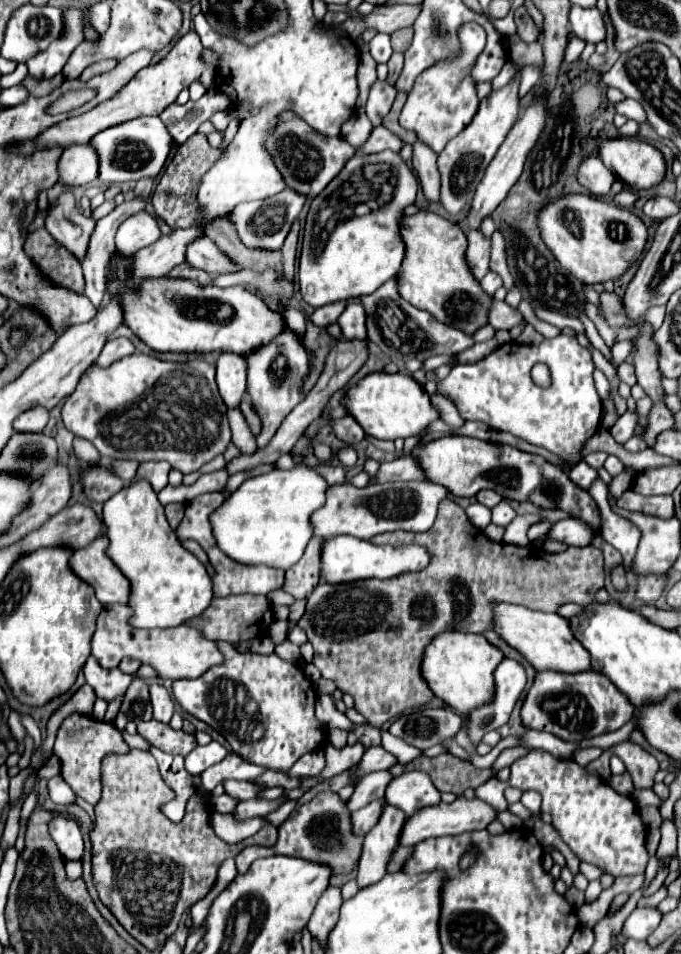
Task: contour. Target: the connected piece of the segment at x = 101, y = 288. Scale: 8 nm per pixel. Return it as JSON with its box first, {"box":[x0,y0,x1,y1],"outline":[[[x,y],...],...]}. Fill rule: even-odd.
{"box":[81,199,147,309],"outline":[[[133,199],[125,201],[123,205],[115,207],[107,217],[99,219],[95,225],[95,231],[89,241],[87,255],[81,263],[83,275],[85,275],[85,289],[83,295],[99,309],[105,293],[105,267],[107,259],[111,255],[111,249],[115,247],[115,231],[117,227],[133,213],[143,211],[147,205],[145,199]]]}

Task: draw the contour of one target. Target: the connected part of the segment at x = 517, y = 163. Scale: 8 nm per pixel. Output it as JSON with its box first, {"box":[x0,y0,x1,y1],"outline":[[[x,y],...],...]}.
{"box":[461,99,545,231],"outline":[[[535,99],[523,113],[521,117],[517,119],[517,123],[513,125],[513,129],[509,131],[507,139],[503,141],[503,145],[499,147],[497,155],[493,157],[493,161],[489,163],[485,175],[483,175],[483,181],[477,185],[475,189],[475,195],[473,195],[473,201],[471,201],[471,209],[469,209],[469,215],[467,219],[461,223],[461,229],[463,231],[471,231],[471,229],[479,229],[481,227],[481,221],[485,217],[489,217],[495,207],[503,201],[503,197],[507,197],[509,189],[515,185],[515,181],[519,179],[521,171],[523,171],[523,163],[527,159],[527,153],[533,149],[535,141],[539,139],[543,127],[545,127],[545,99]]]}

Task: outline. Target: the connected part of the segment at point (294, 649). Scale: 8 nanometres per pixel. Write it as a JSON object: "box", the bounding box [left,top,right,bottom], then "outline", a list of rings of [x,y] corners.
{"box":[275,639,301,665],"outline":[[[287,639],[275,647],[275,653],[277,653],[281,659],[285,659],[285,661],[289,661],[289,663],[293,663],[293,665],[301,665],[299,647],[293,645],[293,643],[287,641]]]}

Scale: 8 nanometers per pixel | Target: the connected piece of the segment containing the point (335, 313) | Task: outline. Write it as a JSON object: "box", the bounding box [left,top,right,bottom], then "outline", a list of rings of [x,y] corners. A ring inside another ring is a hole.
{"box":[309,301,345,327],"outline":[[[345,301],[341,303],[331,303],[327,307],[319,307],[317,311],[313,311],[313,315],[309,317],[309,321],[317,327],[329,327],[331,323],[337,321],[337,317],[341,315],[341,311],[345,309]]]}

